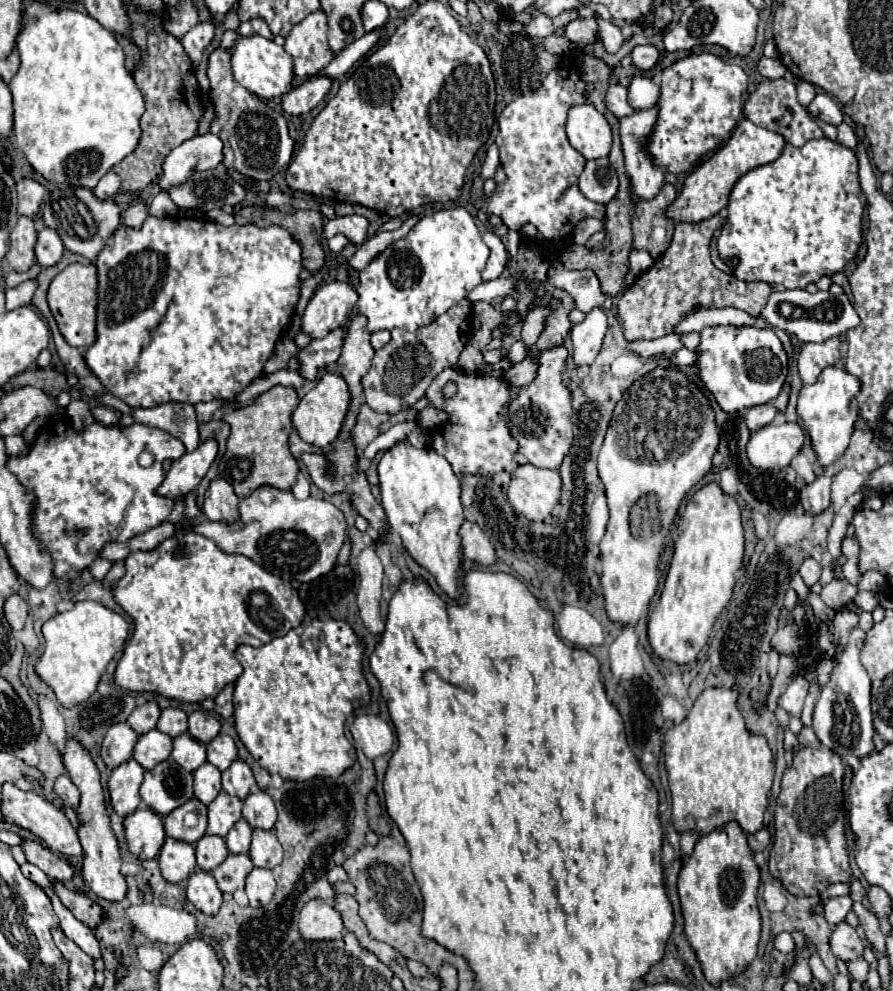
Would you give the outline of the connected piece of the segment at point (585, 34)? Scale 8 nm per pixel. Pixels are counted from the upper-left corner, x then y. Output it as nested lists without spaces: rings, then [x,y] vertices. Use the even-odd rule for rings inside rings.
[[[595,12],[591,18],[585,18],[585,20],[571,20],[565,28],[565,34],[567,38],[573,42],[573,44],[579,44],[579,48],[585,48],[587,44],[591,44],[599,32],[599,14]]]

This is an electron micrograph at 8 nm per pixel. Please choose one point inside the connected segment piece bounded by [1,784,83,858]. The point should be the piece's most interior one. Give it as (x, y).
(34, 813)

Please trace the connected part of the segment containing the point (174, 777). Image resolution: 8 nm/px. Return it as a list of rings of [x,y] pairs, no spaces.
[[[173,758],[159,762],[153,770],[145,772],[141,784],[141,800],[161,816],[175,810],[179,804],[193,798],[193,774],[179,768]]]

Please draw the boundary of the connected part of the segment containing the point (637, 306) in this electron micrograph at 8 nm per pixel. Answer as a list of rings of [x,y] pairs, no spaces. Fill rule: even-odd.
[[[713,216],[695,224],[677,224],[675,236],[667,252],[655,260],[655,264],[637,276],[633,286],[619,298],[617,312],[623,322],[623,332],[629,342],[655,340],[671,334],[673,328],[693,314],[695,306],[701,308],[737,308],[753,318],[759,318],[773,286],[767,282],[741,282],[733,274],[721,272],[709,258],[709,242],[713,232],[723,224],[719,216]]]

